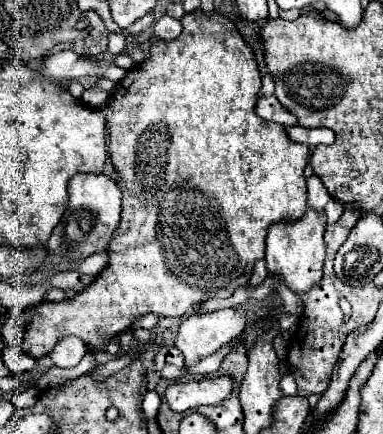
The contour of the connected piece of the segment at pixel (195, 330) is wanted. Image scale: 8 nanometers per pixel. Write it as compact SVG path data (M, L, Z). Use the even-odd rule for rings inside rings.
M239 309L193 313L179 325L175 347L183 353L185 365L193 367L197 361L217 353L225 343L239 337L243 329L245 315Z

